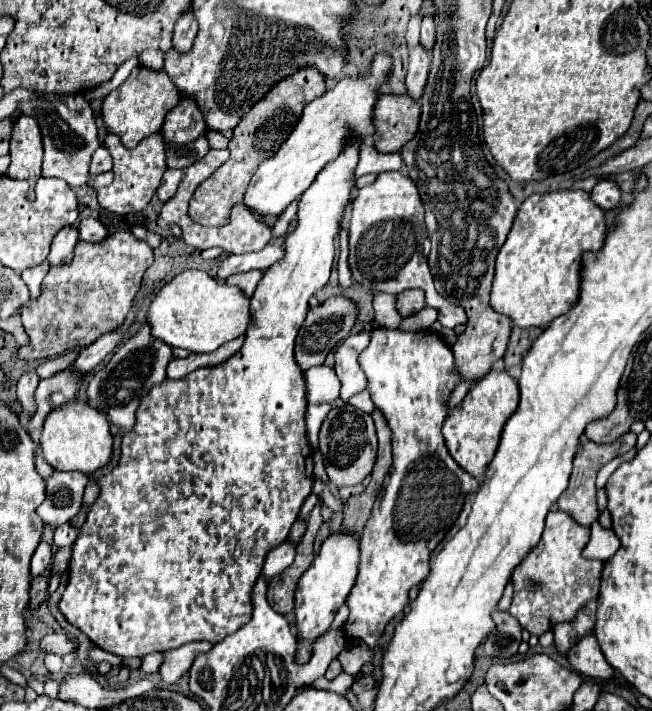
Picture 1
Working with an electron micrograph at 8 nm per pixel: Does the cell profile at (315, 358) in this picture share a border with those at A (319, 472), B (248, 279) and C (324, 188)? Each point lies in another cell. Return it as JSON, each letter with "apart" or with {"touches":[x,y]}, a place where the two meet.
{"A":"apart","B":"apart","C":{"touches":[295,341]}}

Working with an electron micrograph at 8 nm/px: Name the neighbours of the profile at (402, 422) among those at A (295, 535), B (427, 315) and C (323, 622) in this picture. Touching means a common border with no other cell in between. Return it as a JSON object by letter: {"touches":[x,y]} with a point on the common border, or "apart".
{"A":"apart","B":{"touches":[412,330]},"C":{"touches":[357,570]}}

